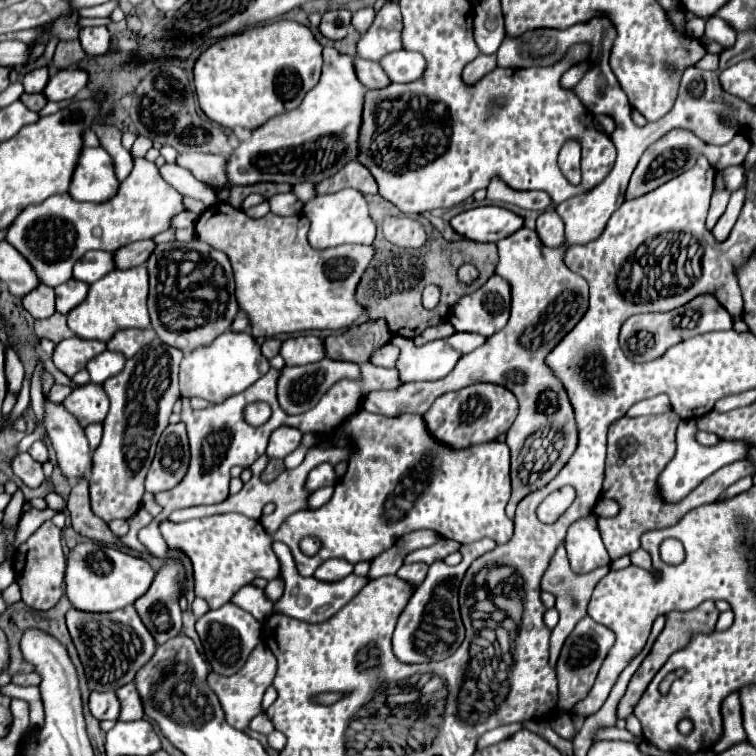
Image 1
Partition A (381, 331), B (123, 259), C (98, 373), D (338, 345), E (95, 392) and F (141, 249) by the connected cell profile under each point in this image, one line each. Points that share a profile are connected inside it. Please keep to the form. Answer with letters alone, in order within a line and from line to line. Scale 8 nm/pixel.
A D
B F
C
E

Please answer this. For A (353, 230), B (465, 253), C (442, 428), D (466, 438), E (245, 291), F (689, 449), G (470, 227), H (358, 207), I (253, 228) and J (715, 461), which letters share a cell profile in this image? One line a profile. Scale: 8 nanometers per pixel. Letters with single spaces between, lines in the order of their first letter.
A H
B
C D
E I
F J
G

